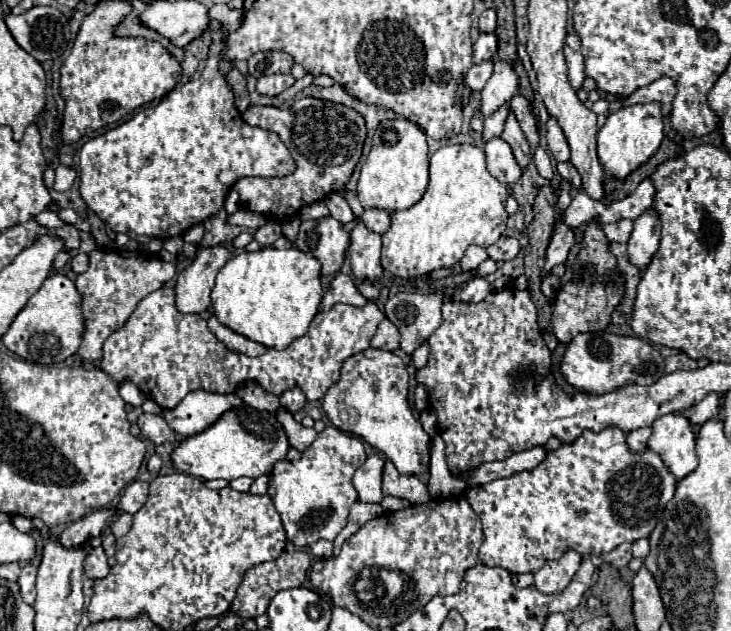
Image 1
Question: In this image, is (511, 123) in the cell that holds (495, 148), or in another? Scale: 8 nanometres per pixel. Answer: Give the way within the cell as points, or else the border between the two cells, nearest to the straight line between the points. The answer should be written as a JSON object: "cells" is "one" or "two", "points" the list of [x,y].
{"cells":"two","points":[[500,136],[512,148],[514,157],[516,158],[516,161],[518,162],[518,165],[520,166],[520,169],[523,172]]}

